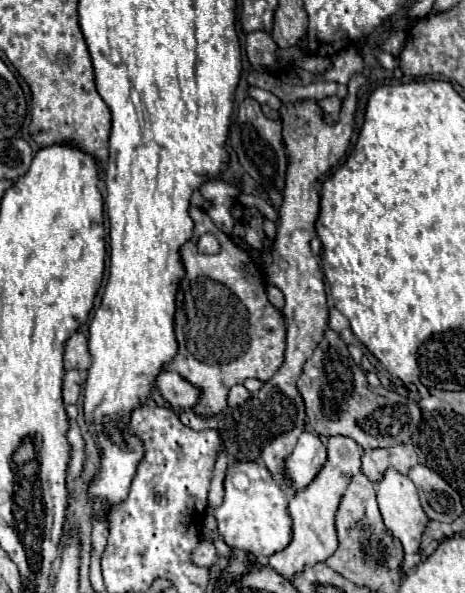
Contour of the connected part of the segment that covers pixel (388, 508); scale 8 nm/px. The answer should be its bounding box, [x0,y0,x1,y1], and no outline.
[375,468,429,572]

